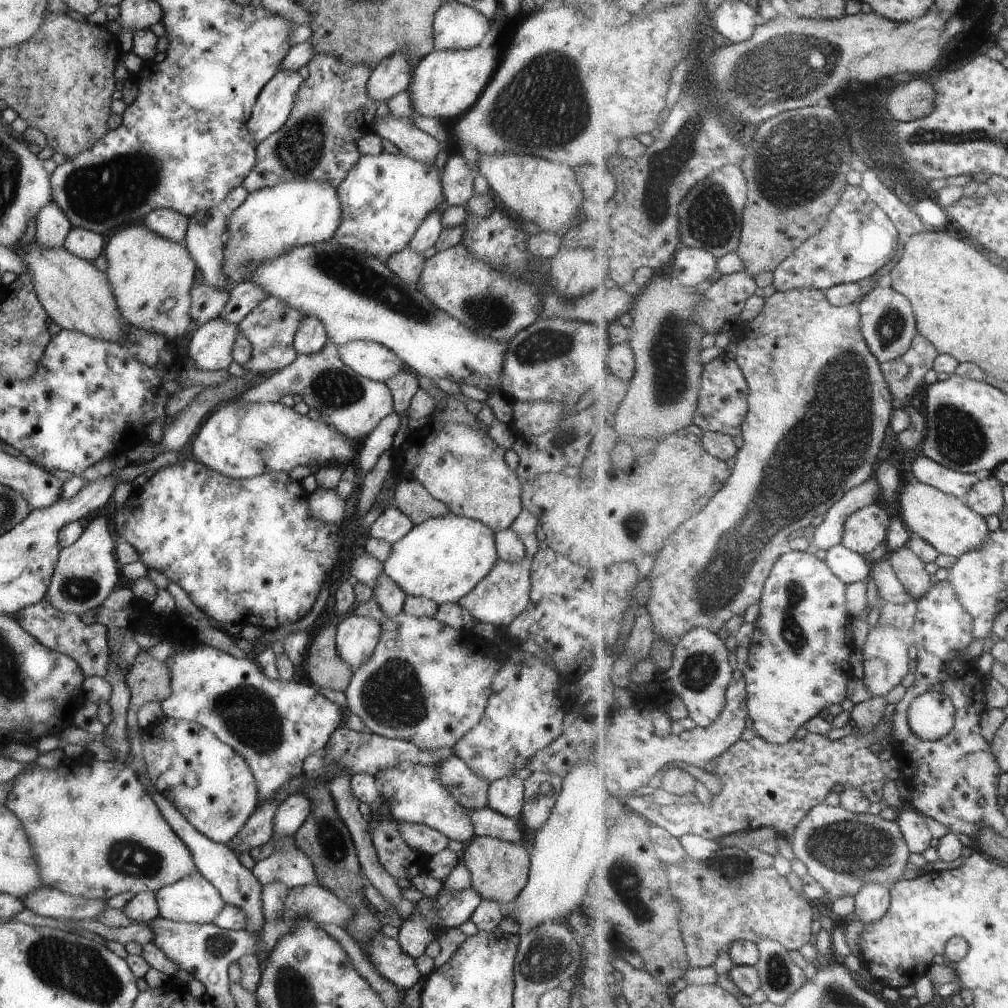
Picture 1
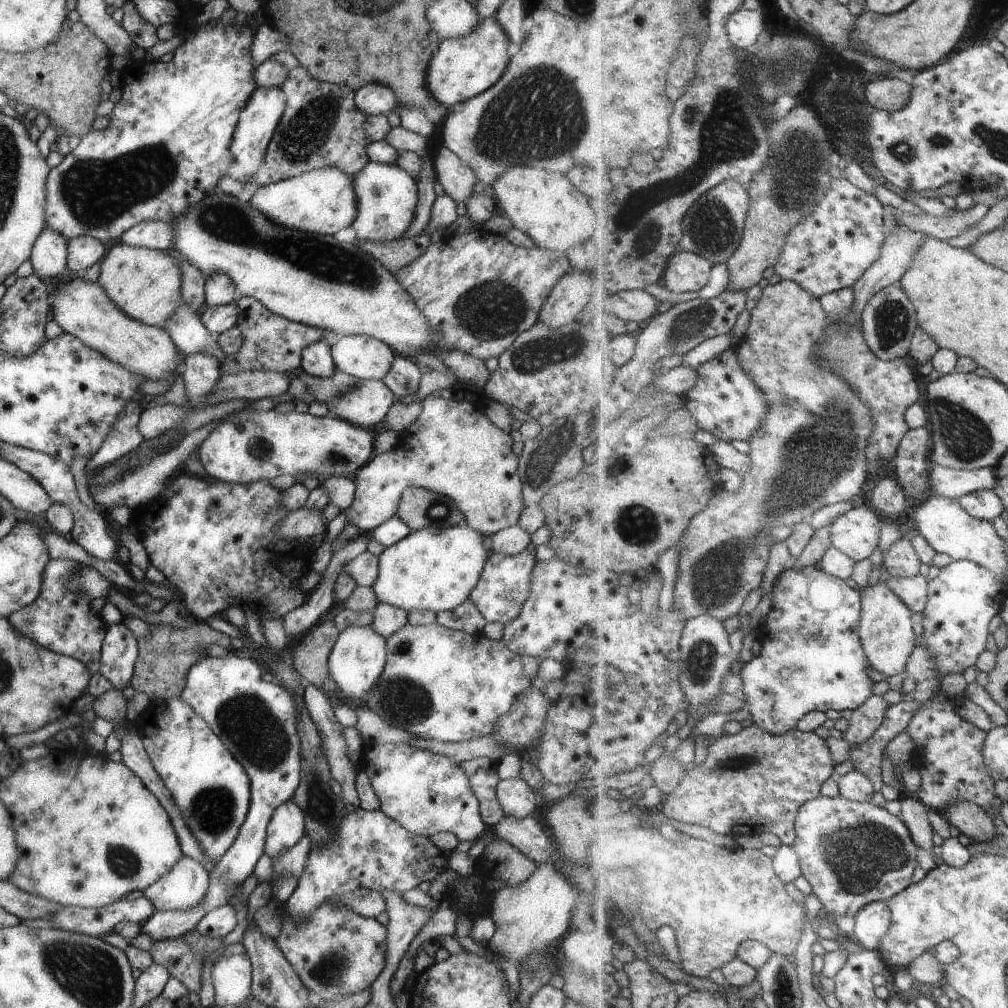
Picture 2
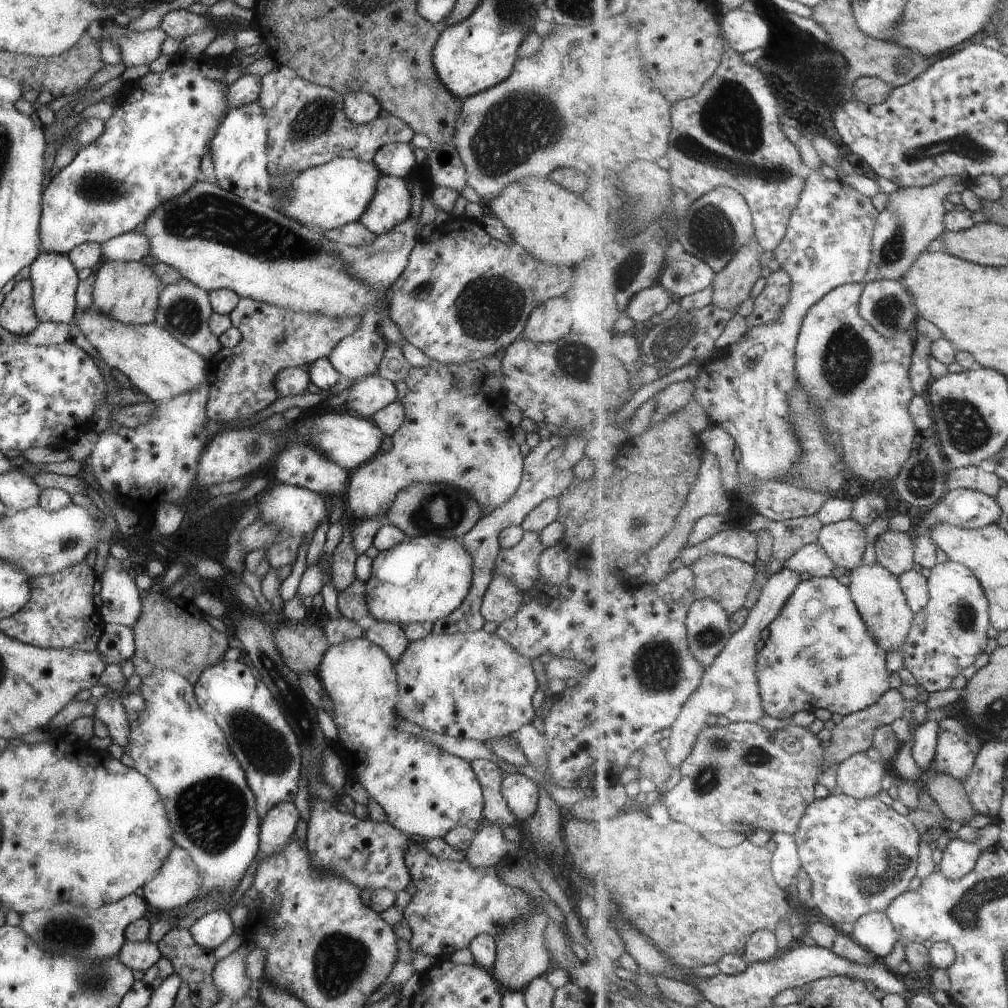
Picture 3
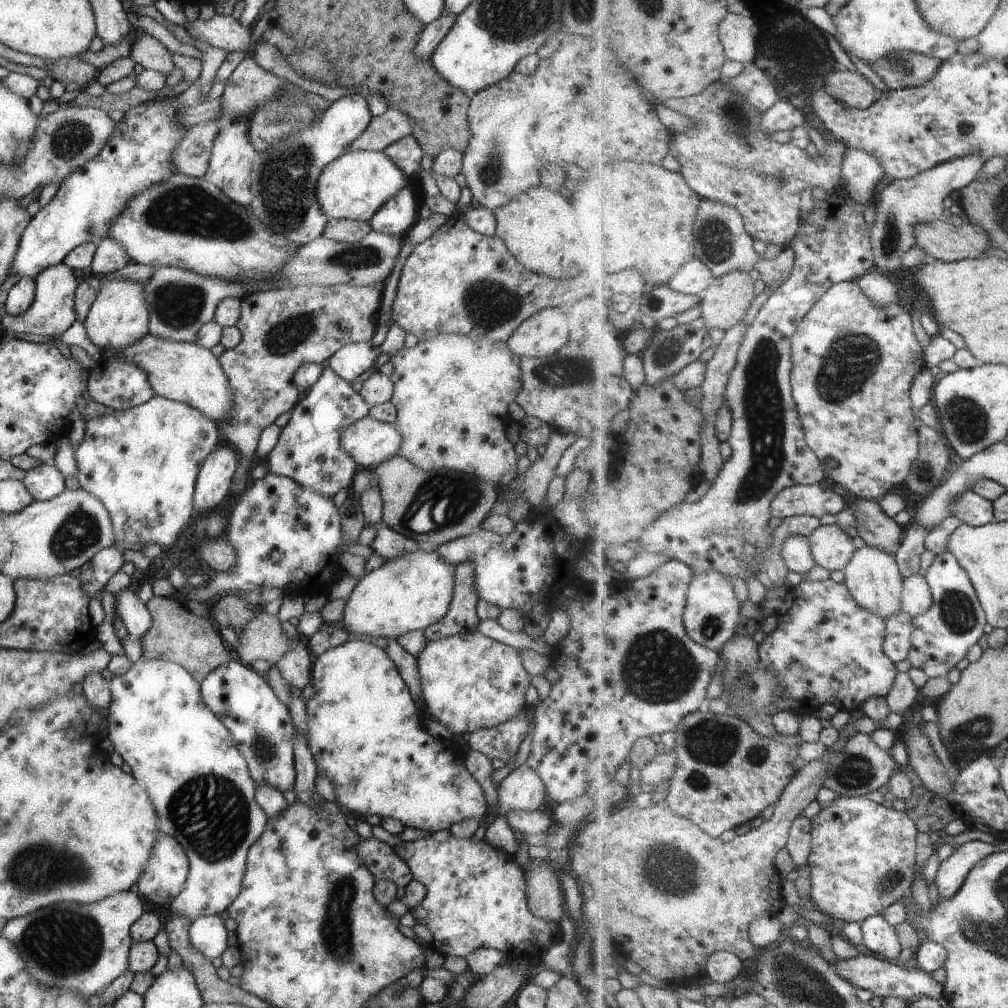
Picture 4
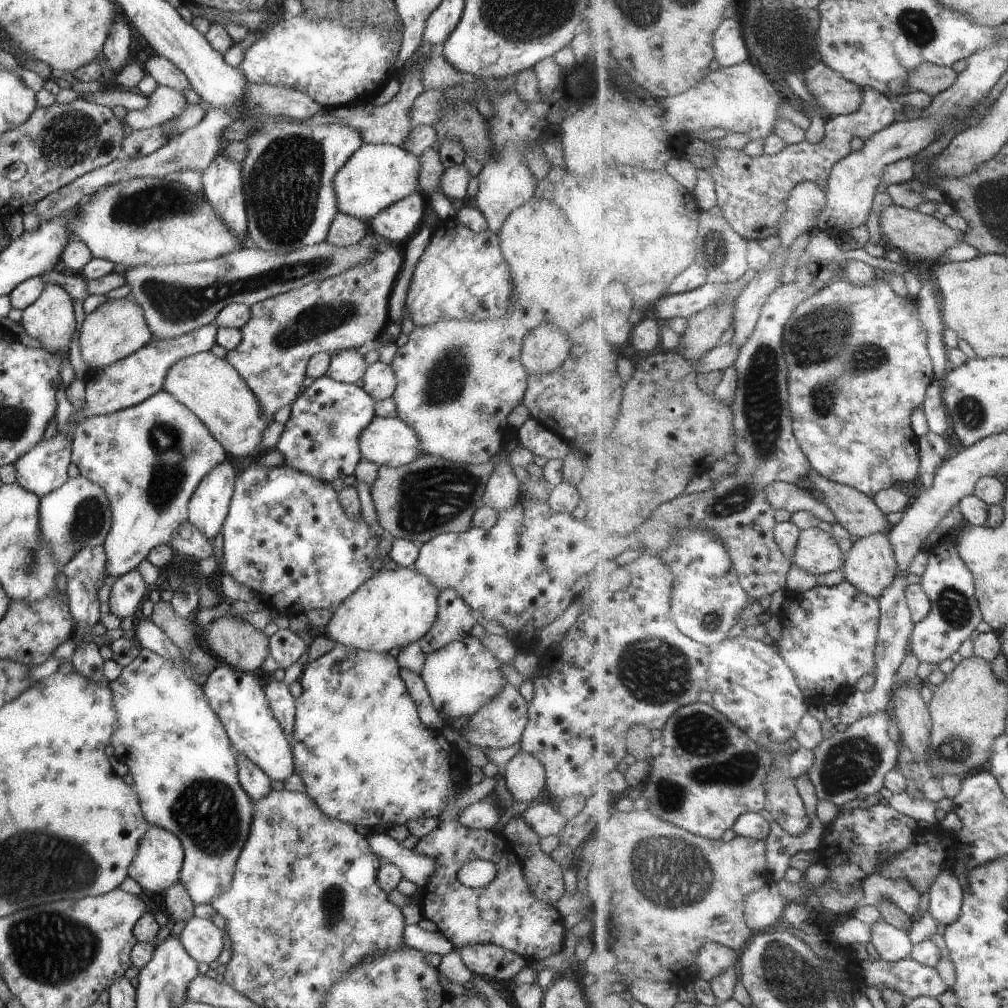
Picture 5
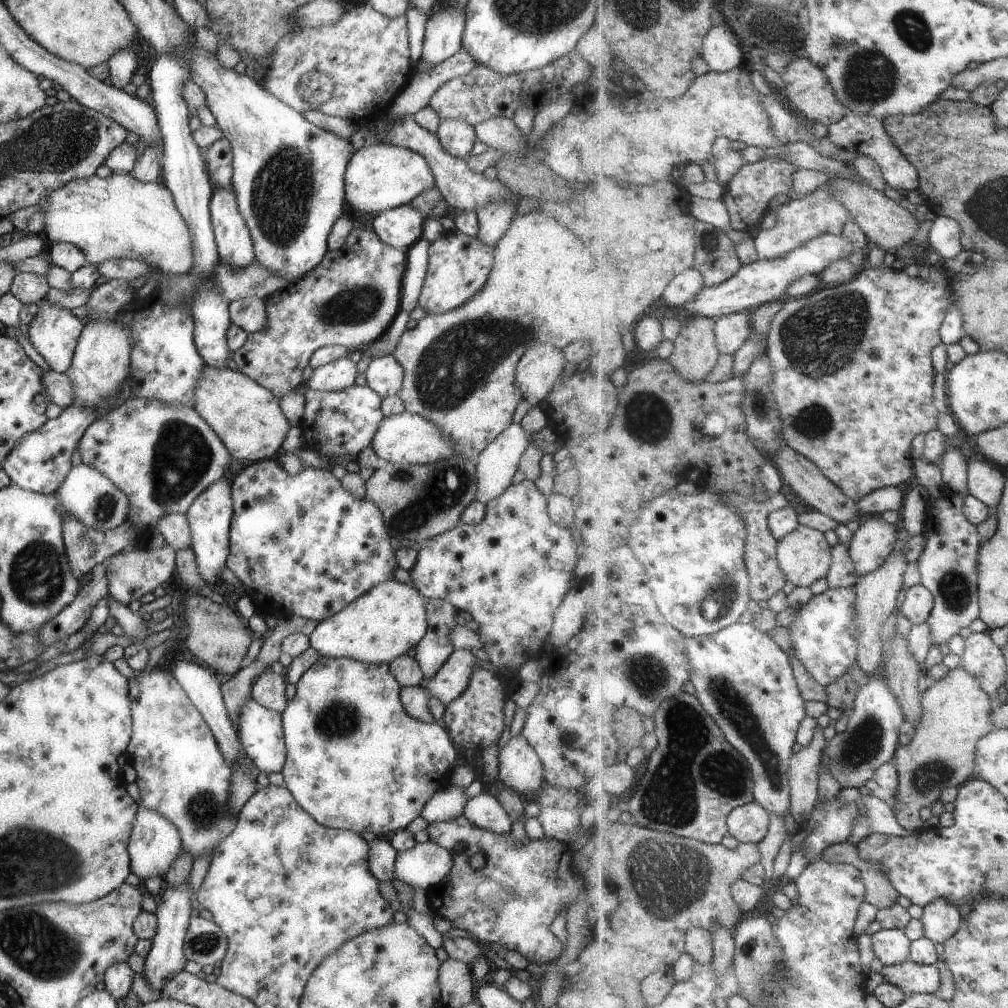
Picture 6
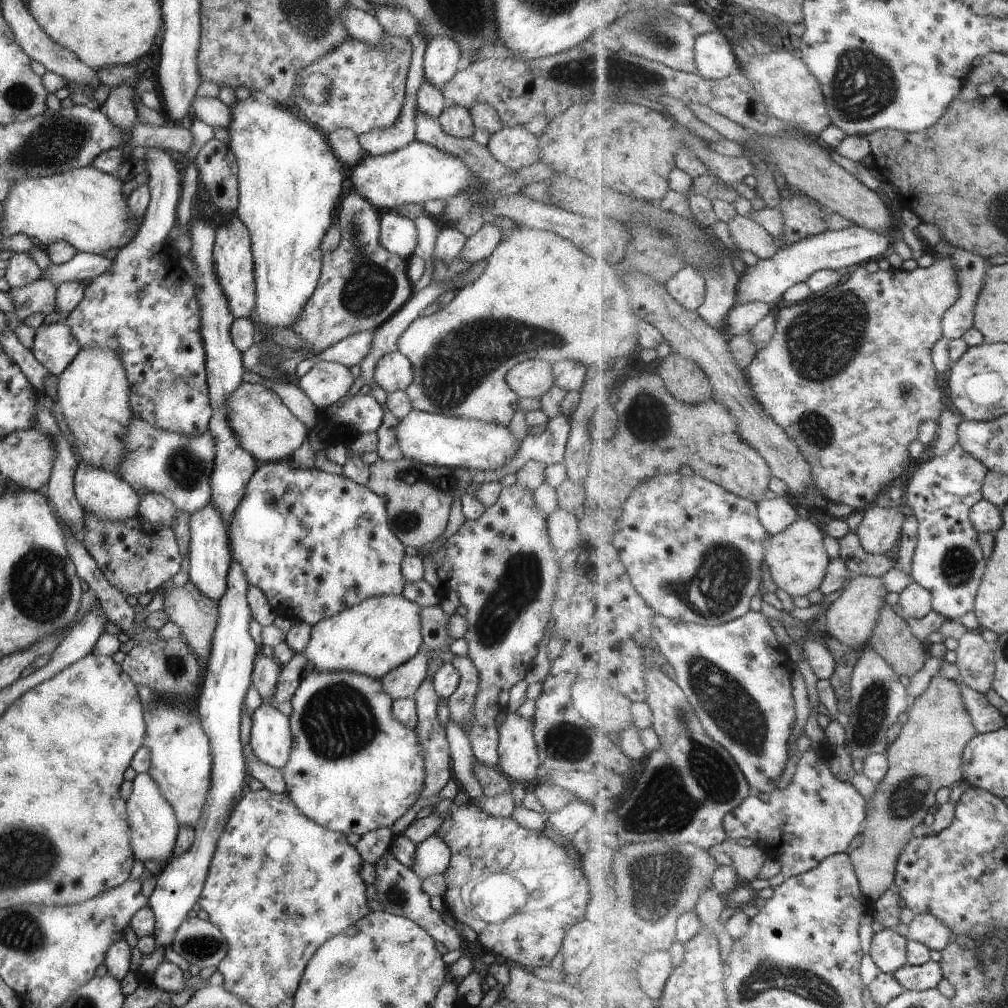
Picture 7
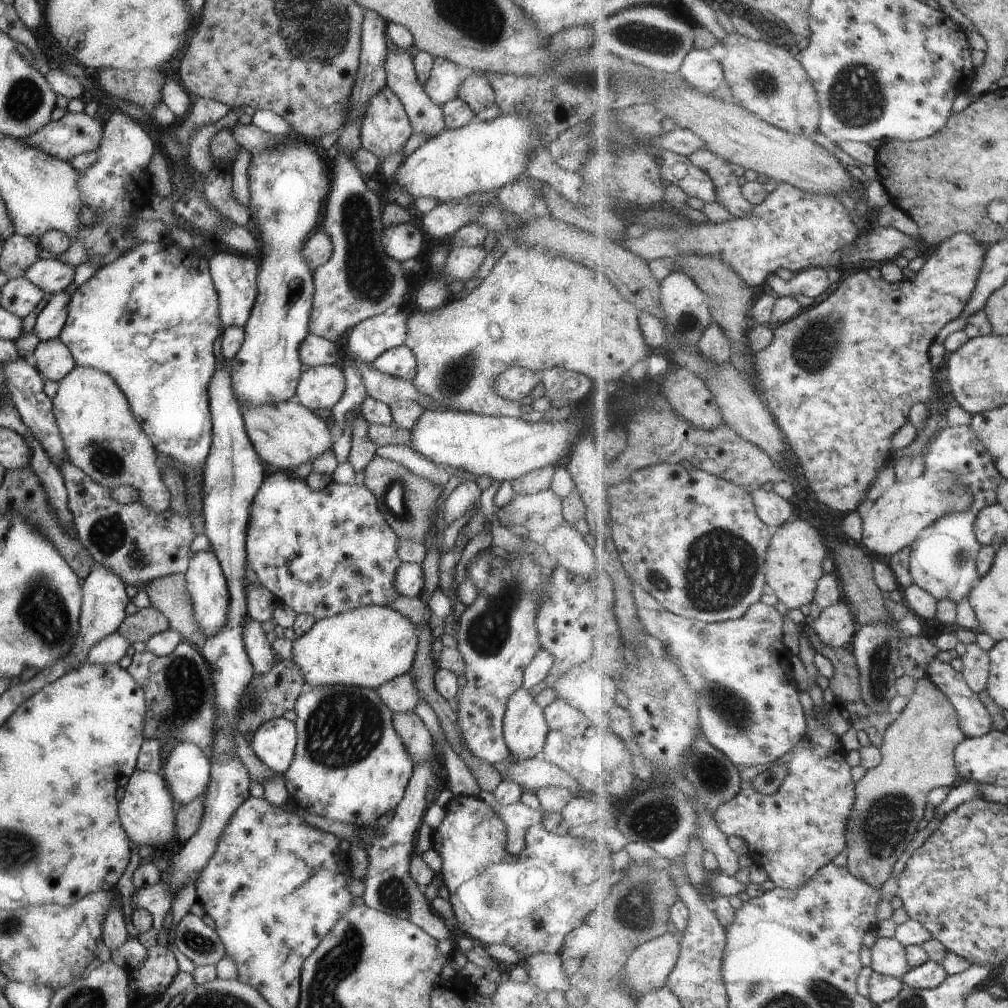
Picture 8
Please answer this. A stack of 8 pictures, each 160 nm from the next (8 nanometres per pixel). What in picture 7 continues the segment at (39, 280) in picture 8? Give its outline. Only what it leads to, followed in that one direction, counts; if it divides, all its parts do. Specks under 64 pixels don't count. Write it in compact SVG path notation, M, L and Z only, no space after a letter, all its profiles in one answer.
M76 252L75 256L63 264L48 264L41 272L41 279L49 280L53 286L63 282L90 280L99 276L107 266L111 266L111 260L105 256Z

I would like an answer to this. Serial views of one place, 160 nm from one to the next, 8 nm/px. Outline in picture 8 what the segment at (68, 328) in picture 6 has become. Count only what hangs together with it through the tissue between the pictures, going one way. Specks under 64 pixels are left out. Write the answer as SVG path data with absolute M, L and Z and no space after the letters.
M58 336L39 341L32 353L32 364L39 374L43 374L45 380L57 382L76 365L69 349Z

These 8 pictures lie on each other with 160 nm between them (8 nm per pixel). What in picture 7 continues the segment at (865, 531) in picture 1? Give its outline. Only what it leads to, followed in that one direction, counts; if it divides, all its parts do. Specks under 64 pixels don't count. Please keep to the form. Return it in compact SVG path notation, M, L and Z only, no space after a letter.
M798 519L787 530L779 532L770 538L769 547L766 550L765 564L773 576L773 584L777 584L779 590L783 590L792 598L803 598L819 589L826 578L827 568L831 558L825 548L826 534L819 530L813 522Z

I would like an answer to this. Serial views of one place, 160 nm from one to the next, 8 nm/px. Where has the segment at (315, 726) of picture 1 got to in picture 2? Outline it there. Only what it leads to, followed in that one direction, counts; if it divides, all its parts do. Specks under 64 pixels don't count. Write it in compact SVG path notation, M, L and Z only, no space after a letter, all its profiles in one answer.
M232 651L223 657L199 657L188 669L184 678L179 698L198 714L225 745L231 756L243 767L250 784L250 801L246 818L239 827L230 847L218 858L215 866L208 873L209 886L202 901L195 907L184 911L155 911L141 924L140 932L152 941L180 937L185 931L193 929L211 909L228 904L235 887L241 886L243 880L253 872L255 862L263 853L266 826L272 812L286 800L289 800L298 785L300 773L300 740L296 730L296 704L292 692L279 683L266 682L261 679L261 670L253 659L241 658Z

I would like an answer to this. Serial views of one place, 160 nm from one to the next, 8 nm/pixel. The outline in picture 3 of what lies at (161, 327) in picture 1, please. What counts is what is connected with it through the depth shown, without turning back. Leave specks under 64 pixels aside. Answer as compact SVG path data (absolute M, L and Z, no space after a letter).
M102 261L94 269L96 279L92 284L92 303L90 308L104 314L112 321L136 325L151 323L157 310L159 293L164 285L152 271L152 262L143 261Z

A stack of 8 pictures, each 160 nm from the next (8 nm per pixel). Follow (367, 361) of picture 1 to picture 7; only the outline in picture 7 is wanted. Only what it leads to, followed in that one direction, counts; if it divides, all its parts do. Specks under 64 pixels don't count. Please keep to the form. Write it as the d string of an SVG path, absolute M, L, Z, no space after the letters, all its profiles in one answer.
M319 360L314 361L313 366L297 380L297 384L313 406L323 412L346 394L353 380L345 366Z

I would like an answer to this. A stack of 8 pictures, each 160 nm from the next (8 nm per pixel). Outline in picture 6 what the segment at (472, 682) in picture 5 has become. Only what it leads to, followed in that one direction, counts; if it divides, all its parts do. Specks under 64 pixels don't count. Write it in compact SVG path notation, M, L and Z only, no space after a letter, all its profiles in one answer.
M453 649L439 670L429 678L422 678L419 685L445 706L465 690L471 673L477 668L481 668L481 663L470 650Z

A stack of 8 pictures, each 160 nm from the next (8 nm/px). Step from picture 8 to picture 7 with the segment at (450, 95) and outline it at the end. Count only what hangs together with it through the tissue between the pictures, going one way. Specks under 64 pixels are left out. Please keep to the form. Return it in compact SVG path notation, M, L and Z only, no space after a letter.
M431 38L427 41L423 56L424 78L442 89L459 71L457 62L460 57L459 46L451 42L451 38Z

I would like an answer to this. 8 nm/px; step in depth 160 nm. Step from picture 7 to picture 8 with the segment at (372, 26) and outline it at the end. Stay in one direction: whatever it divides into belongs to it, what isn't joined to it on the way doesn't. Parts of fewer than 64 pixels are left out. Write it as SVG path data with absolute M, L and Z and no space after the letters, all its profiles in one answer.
M389 49L384 60L386 85L393 91L403 105L408 116L413 134L424 134L426 137L435 136L445 129L442 110L426 94L423 86L418 83L413 62L413 50Z

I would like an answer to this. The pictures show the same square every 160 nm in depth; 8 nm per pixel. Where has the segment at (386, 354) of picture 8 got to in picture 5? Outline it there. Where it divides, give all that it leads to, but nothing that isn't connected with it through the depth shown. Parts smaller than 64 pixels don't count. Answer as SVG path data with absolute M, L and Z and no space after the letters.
M379 360L366 368L361 380L362 389L375 402L391 397L396 385L391 367Z

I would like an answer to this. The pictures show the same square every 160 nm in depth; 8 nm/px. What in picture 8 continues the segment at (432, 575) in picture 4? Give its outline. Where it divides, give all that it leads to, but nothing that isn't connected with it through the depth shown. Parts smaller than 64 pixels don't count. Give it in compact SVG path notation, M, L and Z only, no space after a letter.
M387 605L359 606L324 619L317 619L305 634L292 641L291 659L300 669L306 687L347 685L376 689L380 684L387 682L387 679L398 677L410 670L417 643L416 625L400 612Z

